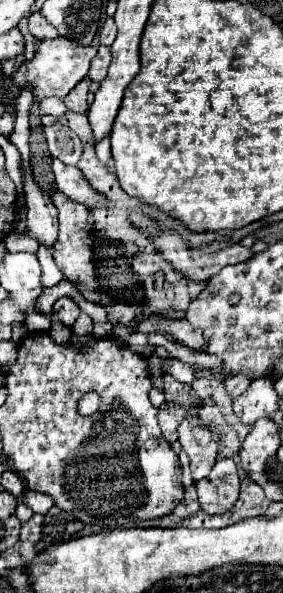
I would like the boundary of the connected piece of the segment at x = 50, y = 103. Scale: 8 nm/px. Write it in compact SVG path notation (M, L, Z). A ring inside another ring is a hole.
M46 97L40 101L40 113L42 115L52 115L52 117L60 117L62 113L66 113L68 109L62 105L62 99L58 97Z

